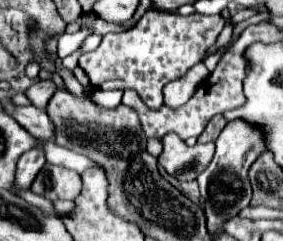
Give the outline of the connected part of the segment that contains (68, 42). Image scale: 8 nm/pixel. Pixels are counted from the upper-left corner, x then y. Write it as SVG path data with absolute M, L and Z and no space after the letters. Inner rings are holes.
M82 28L73 34L64 33L58 40L58 57L63 59L66 56L72 54L74 51L80 48L85 38L91 34L92 32L87 28Z

